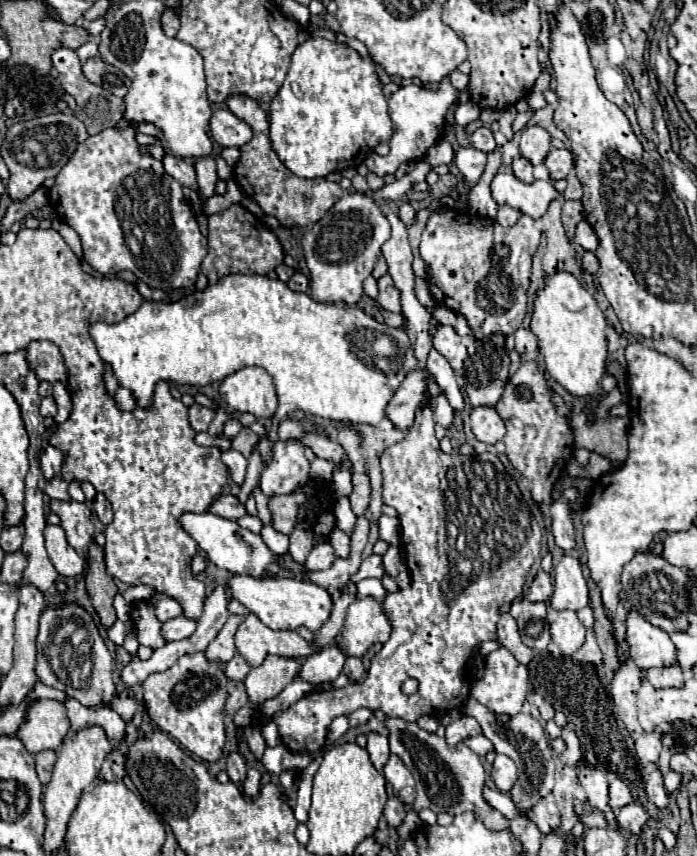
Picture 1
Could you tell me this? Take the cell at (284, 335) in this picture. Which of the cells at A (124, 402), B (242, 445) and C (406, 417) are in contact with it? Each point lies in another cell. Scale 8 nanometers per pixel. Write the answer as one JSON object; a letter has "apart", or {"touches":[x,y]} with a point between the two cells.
{"A":{"touches":[131,393]},"B":"apart","C":{"touches":[395,392]}}

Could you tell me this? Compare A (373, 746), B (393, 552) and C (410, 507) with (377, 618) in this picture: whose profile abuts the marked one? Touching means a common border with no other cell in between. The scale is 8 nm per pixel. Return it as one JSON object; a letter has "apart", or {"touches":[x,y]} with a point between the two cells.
{"A":"apart","B":"apart","C":{"touches":[388,620]}}

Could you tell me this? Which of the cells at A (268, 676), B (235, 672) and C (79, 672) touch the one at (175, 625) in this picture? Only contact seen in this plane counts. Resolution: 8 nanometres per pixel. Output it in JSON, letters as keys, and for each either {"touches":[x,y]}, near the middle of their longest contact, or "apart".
{"A":"apart","B":"apart","C":"apart"}

